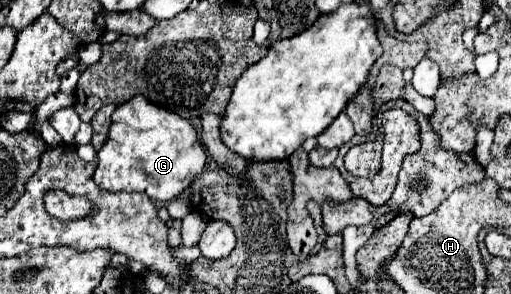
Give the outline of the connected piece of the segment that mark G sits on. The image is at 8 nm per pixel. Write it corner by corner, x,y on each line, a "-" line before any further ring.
135,95
135,99
129,99
127,103
119,105
111,115
109,137
107,143
97,153
97,171
93,179
95,183
99,183
99,187
107,191
127,191
127,193
141,191
147,193
153,201
167,203
179,197
203,173
205,161
207,161
205,149
199,143
195,127
187,119
143,99
143,95

